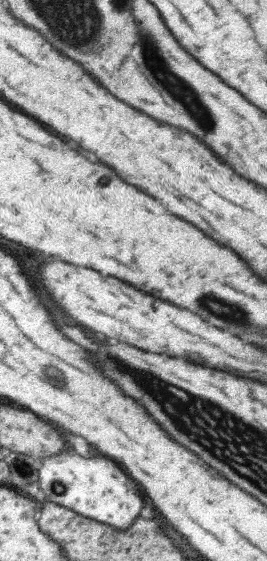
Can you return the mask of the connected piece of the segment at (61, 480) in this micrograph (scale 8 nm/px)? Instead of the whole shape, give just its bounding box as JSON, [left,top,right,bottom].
[37,450,142,528]

